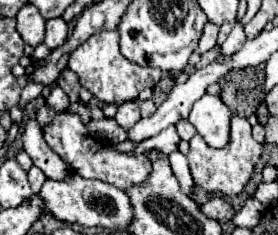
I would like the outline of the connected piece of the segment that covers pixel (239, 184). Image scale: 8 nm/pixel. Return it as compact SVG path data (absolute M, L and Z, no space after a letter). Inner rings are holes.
M234 114L232 124L230 124L230 140L224 148L210 148L200 134L194 134L190 138L190 172L194 182L204 188L210 194L224 194L224 196L236 196L244 190L246 182L250 180L250 174L260 160L262 154L262 144L252 138L252 126L244 116Z

